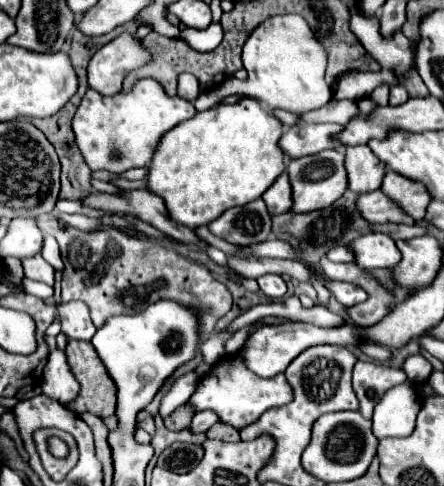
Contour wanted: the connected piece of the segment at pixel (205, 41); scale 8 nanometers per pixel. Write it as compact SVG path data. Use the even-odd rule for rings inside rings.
M210 23L206 29L182 29L180 35L190 47L198 51L212 51L222 41L222 27L220 23Z

